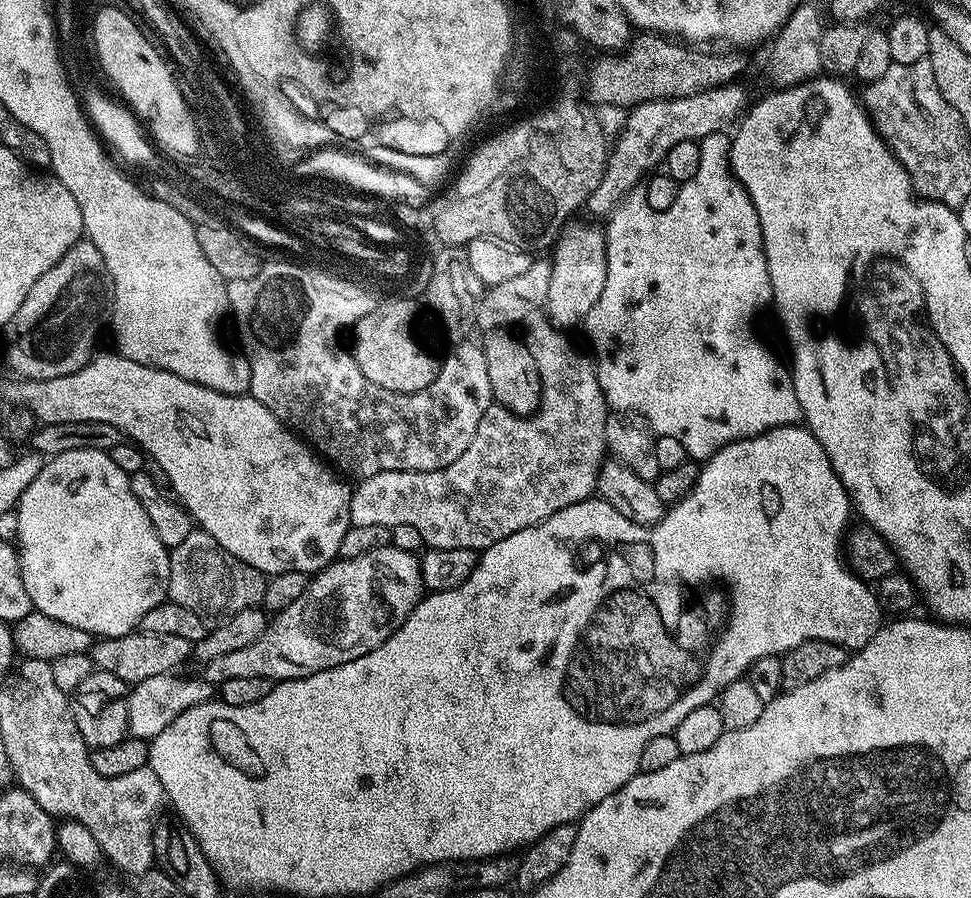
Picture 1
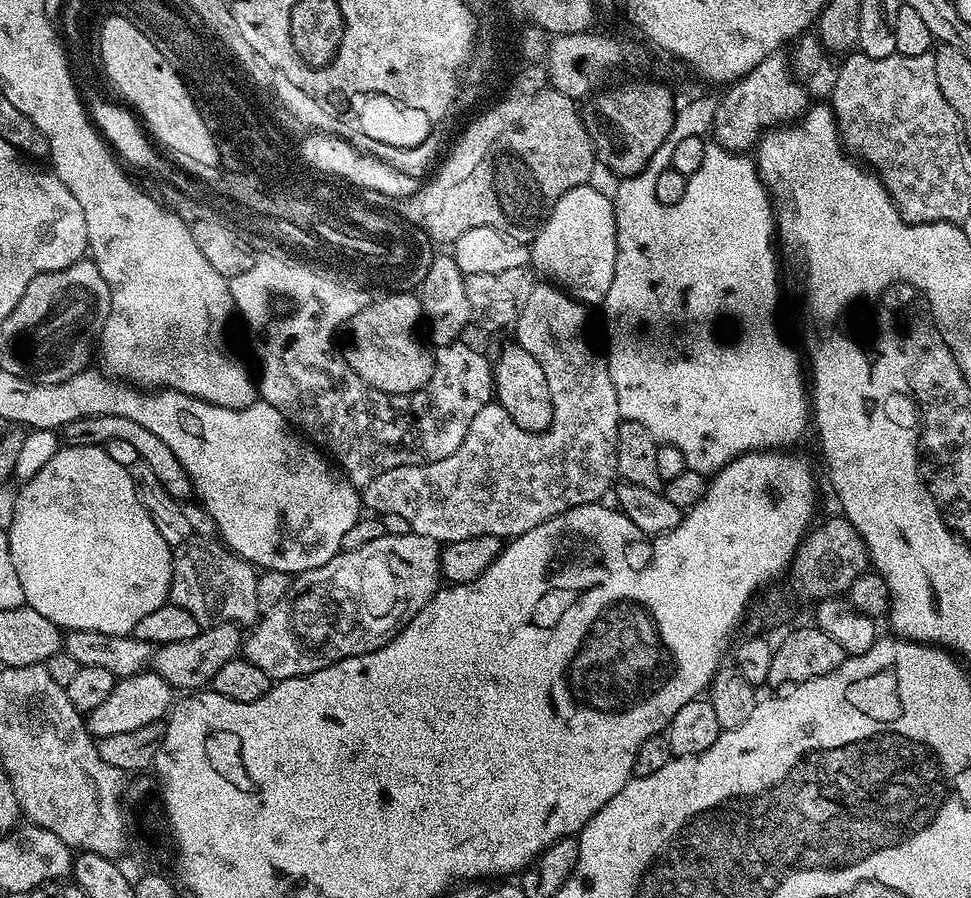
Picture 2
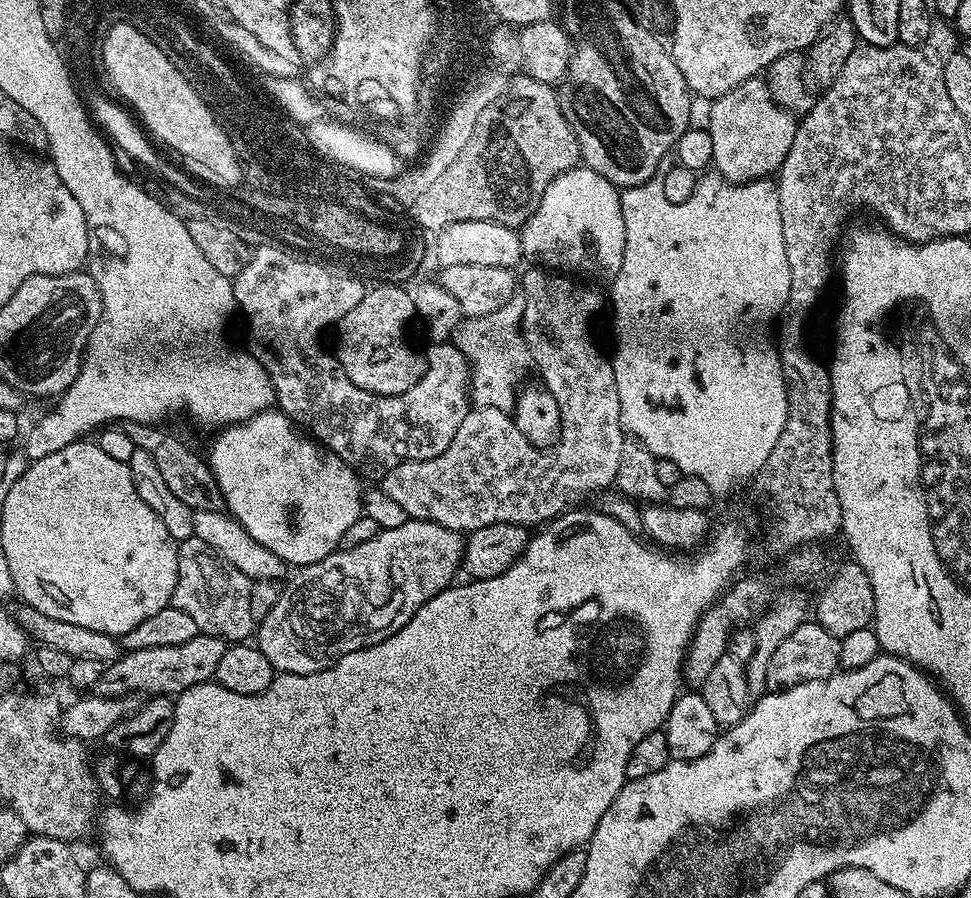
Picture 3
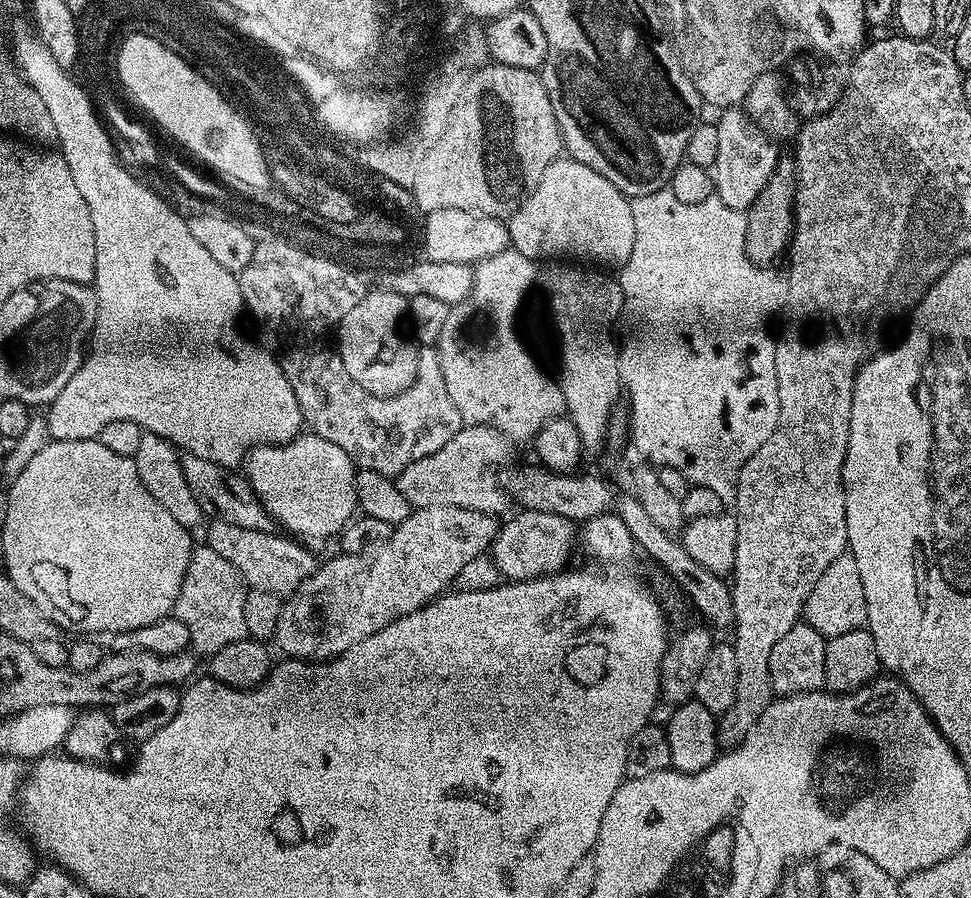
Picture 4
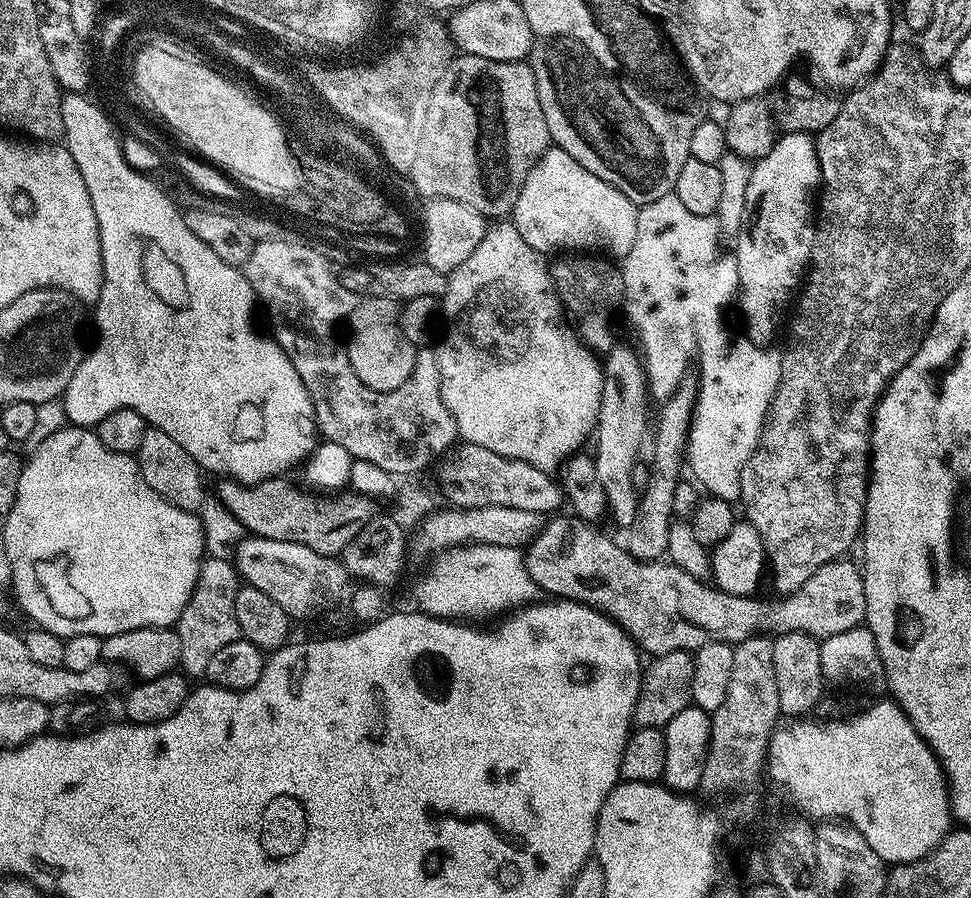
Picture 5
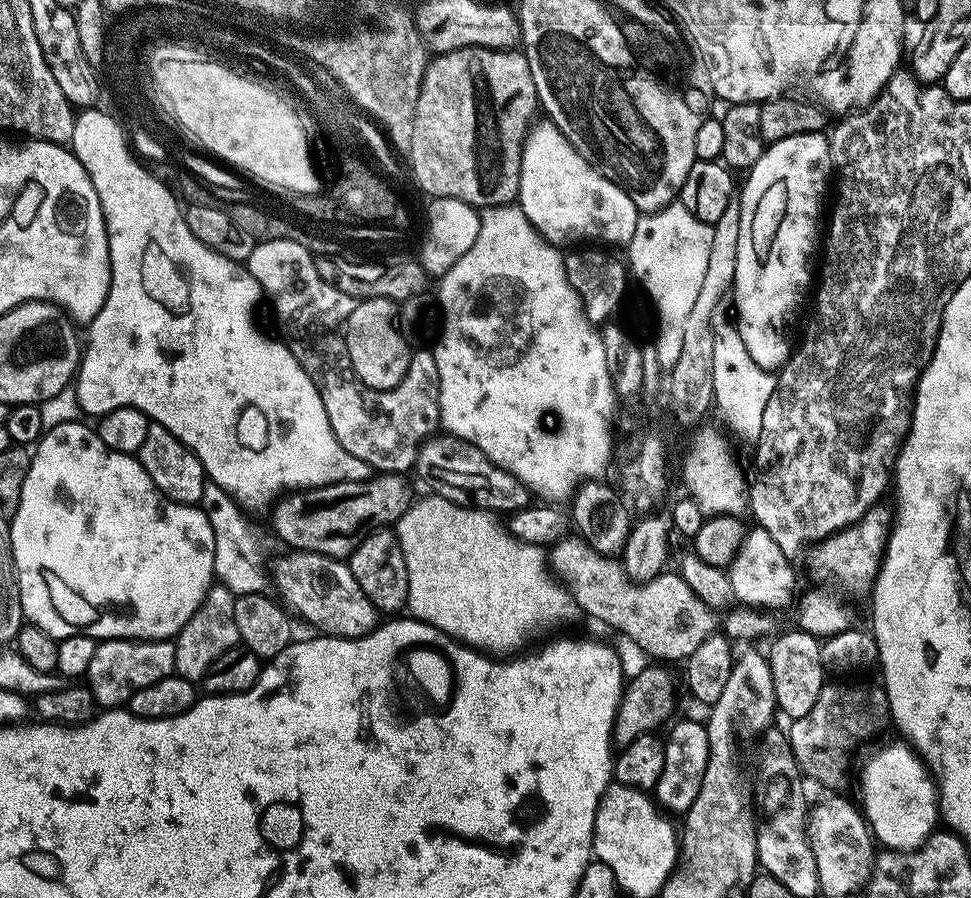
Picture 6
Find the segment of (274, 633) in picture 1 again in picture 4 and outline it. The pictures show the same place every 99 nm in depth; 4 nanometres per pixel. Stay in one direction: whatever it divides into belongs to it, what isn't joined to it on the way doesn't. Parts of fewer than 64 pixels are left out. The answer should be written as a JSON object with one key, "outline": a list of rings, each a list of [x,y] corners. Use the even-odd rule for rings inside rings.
{"outline":[[[452,506],[415,509],[402,523],[393,527],[390,538],[376,547],[349,556],[336,554],[333,560],[325,564],[323,561],[312,576],[283,601],[274,644],[284,651],[285,657],[294,660],[327,662],[337,659],[370,634],[378,634],[378,630],[390,626],[390,622],[432,603],[449,587],[447,584],[451,580],[455,581],[459,577],[466,562],[474,562],[491,549],[497,529],[497,517],[486,512]]]}

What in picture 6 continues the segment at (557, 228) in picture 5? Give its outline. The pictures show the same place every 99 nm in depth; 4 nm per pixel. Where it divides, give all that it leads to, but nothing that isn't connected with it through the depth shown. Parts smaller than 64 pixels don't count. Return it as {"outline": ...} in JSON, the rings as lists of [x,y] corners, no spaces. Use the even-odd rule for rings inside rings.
{"outline":[[[540,118],[528,129],[522,150],[522,170],[520,171],[520,194],[518,206],[526,218],[552,244],[565,246],[577,242],[599,242],[604,246],[620,244],[627,246],[634,238],[634,226],[638,226],[641,213],[630,202],[626,190],[622,190],[595,163],[592,164],[572,145],[573,141],[564,135],[552,120]]]}

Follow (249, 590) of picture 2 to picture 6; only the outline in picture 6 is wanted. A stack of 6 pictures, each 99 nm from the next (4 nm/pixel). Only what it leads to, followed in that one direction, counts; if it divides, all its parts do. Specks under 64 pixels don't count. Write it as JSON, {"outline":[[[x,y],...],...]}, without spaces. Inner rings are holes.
{"outline":[[[216,582],[208,589],[202,606],[182,626],[182,630],[174,638],[174,666],[175,675],[193,682],[203,681],[204,675],[226,654],[226,650],[240,644],[238,622],[234,622],[234,602],[236,595],[223,584]]]}

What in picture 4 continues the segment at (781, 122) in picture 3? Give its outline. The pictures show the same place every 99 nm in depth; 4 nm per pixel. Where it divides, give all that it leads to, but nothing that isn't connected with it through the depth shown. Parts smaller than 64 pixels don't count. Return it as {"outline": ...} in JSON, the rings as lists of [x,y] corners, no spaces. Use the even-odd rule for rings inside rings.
{"outline":[[[739,107],[725,108],[719,115],[720,120],[715,121],[718,130],[718,158],[710,169],[714,196],[726,206],[741,212],[752,207],[775,172],[778,163],[777,145]]]}

